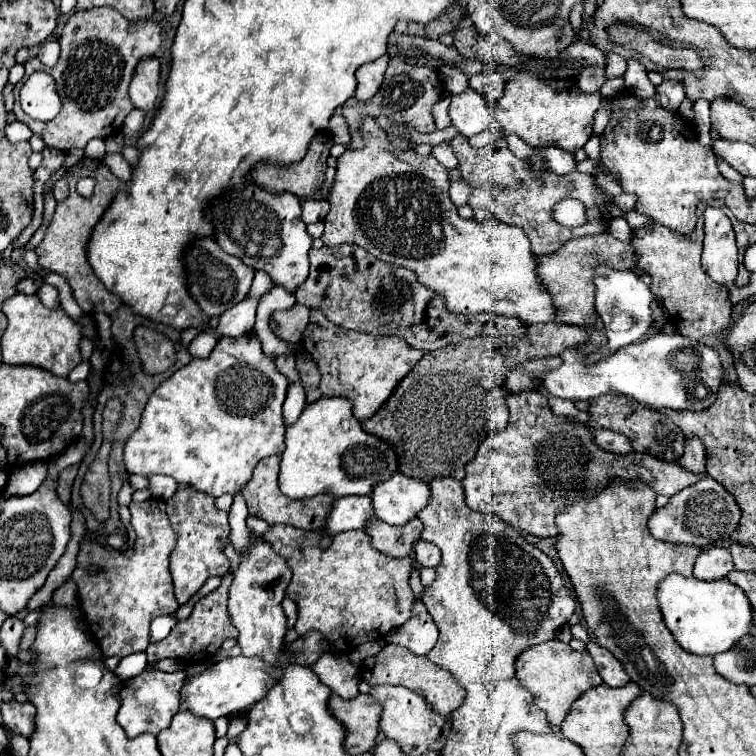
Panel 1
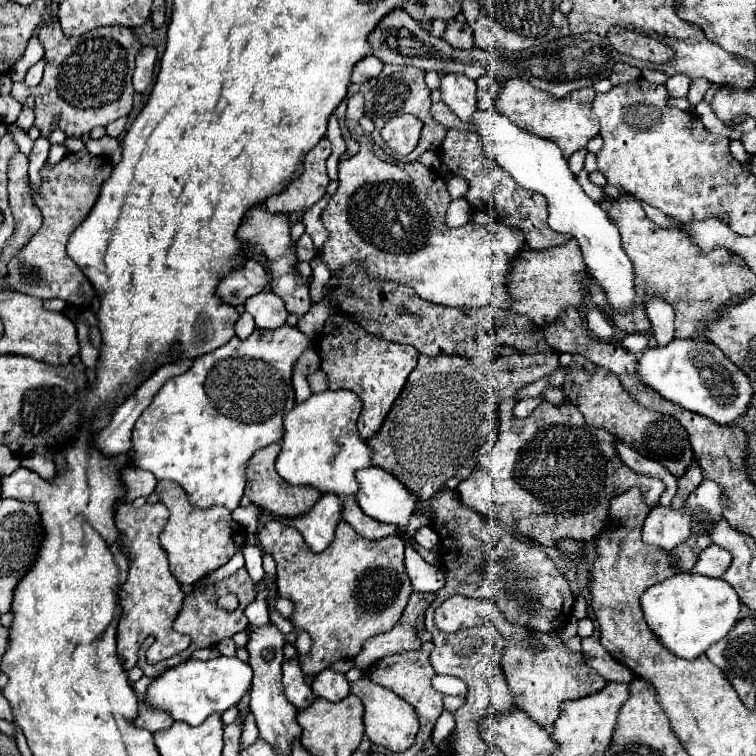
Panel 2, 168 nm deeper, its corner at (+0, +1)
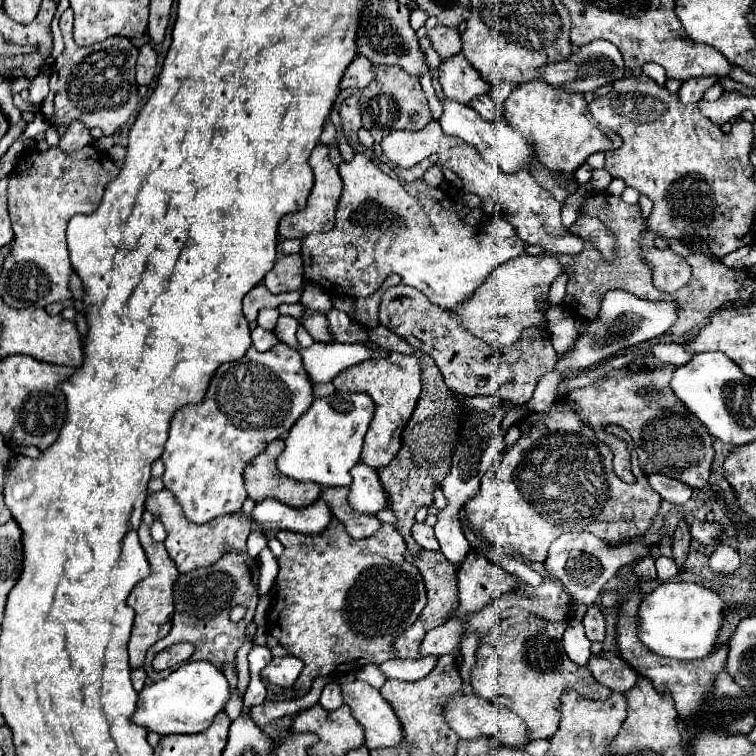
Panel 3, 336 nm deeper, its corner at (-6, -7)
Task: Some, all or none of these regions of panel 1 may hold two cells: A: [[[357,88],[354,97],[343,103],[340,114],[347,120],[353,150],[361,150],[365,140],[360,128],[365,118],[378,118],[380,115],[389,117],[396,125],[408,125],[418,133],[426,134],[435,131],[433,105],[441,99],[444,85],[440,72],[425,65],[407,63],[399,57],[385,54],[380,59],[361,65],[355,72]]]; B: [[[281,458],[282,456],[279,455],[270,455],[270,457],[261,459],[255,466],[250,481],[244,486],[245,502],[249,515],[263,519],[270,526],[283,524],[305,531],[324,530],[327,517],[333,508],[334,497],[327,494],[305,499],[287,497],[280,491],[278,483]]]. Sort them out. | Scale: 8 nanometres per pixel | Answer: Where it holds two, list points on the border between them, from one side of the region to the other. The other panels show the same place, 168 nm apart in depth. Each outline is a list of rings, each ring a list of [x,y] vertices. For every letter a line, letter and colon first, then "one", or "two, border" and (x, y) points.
A: two, border (390, 58), (379, 88), (366, 100), (360, 101), (353, 97)
B: one

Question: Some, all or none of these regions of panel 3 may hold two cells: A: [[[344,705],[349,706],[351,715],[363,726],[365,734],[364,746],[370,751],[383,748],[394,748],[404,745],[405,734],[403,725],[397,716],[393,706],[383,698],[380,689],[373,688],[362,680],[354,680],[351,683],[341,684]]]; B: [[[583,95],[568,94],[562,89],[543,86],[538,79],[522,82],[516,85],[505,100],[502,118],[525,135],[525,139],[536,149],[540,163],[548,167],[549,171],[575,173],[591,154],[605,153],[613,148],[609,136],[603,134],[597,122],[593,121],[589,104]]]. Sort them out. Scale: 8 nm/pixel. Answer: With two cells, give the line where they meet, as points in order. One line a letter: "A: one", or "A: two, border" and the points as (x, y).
A: one
B: one

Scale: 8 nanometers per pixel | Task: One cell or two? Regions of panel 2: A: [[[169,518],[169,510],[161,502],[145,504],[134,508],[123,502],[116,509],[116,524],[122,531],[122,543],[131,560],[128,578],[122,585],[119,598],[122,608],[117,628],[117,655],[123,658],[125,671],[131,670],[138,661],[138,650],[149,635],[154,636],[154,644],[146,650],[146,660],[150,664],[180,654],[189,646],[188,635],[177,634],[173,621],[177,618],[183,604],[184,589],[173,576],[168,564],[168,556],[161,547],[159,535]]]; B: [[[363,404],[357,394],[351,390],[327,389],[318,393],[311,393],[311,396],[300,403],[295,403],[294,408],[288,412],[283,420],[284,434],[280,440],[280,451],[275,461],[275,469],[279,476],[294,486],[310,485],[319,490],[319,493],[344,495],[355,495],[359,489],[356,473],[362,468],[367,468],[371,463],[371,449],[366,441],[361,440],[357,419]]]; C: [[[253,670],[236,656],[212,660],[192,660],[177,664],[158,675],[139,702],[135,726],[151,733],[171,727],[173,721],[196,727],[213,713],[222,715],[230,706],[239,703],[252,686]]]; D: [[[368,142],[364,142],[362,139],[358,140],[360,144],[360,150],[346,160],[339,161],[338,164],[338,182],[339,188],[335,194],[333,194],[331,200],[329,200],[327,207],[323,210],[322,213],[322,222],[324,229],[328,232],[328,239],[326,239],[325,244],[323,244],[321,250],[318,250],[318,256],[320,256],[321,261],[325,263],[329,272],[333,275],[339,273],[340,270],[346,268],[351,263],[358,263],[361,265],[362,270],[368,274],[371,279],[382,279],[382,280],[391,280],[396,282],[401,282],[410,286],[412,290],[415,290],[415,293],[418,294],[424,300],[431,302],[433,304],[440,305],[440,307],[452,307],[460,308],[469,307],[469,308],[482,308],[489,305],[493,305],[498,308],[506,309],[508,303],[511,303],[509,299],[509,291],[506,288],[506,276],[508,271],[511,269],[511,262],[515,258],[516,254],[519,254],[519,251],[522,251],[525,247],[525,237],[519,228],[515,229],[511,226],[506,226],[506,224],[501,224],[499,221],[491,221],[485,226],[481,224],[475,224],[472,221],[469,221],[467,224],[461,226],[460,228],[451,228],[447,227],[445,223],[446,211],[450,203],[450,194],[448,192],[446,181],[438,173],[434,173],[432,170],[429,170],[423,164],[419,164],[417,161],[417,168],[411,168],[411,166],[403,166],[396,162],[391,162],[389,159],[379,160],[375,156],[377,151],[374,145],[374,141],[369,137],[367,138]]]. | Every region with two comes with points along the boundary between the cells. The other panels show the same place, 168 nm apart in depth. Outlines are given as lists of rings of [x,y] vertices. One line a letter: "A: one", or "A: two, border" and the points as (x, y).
A: one
B: one
C: two, border (142, 697), (147, 706), (164, 711), (173, 720)
D: one

